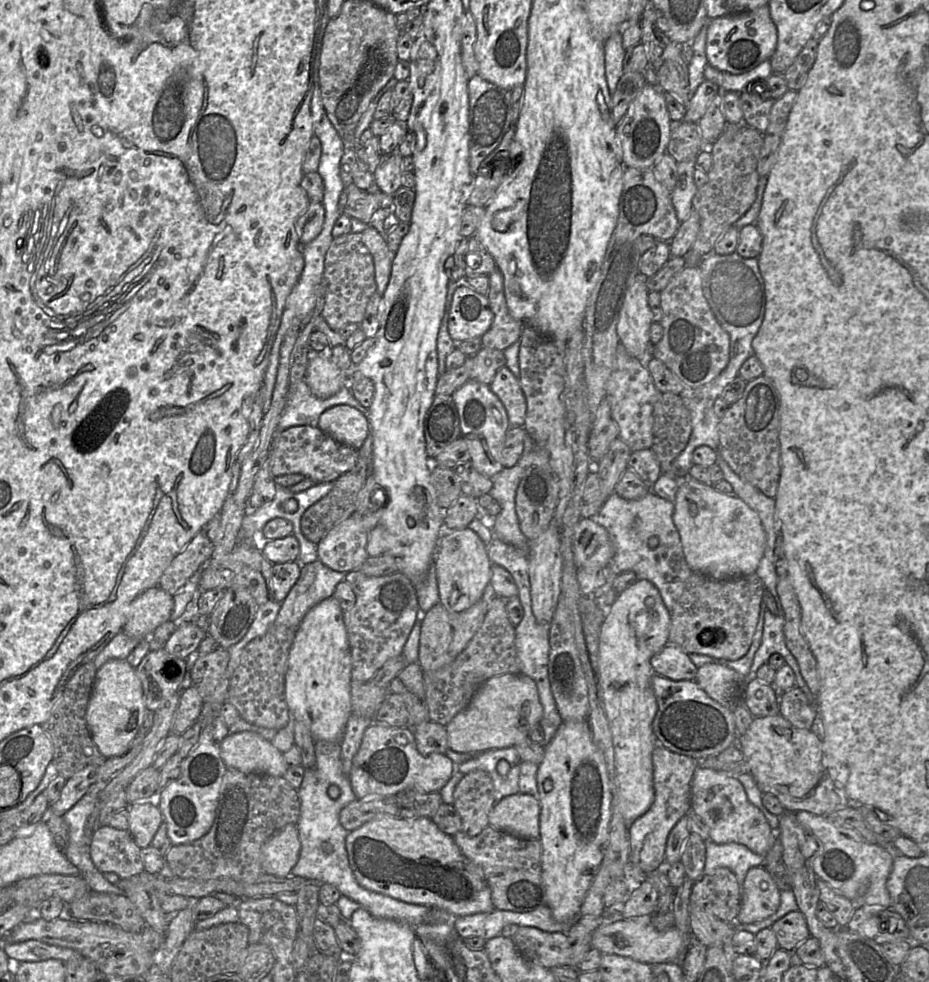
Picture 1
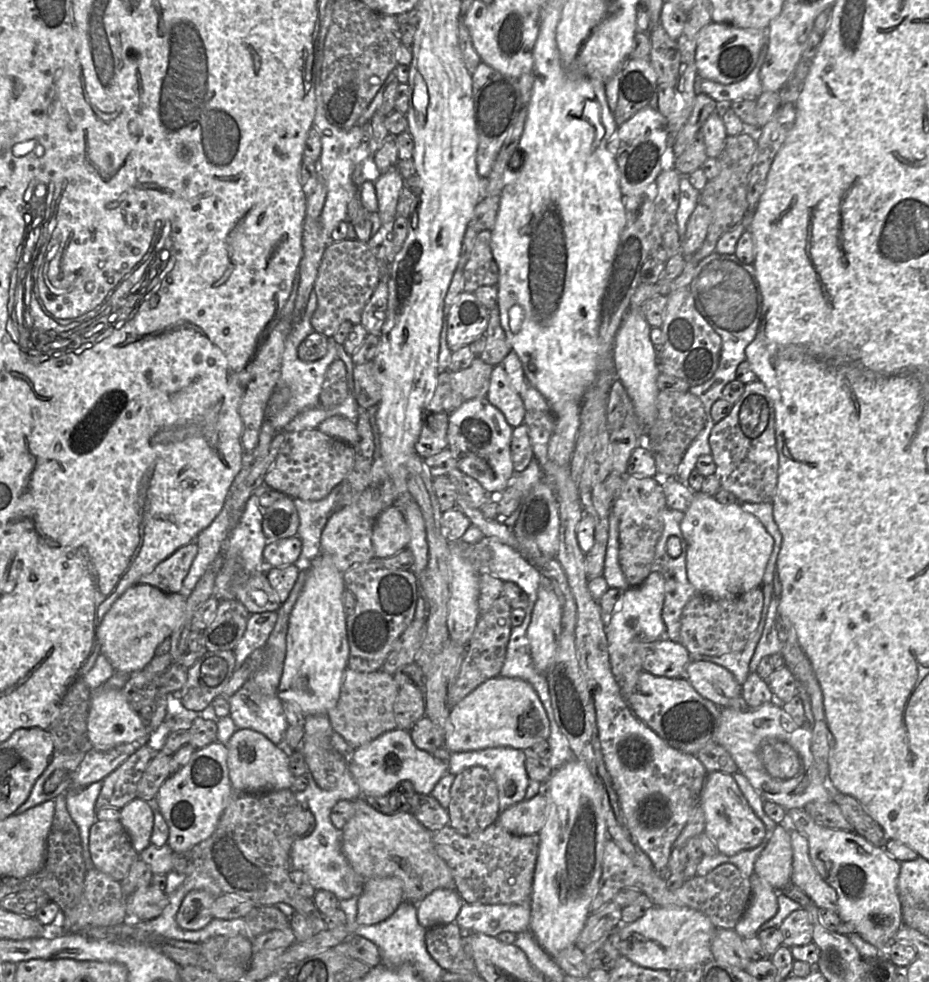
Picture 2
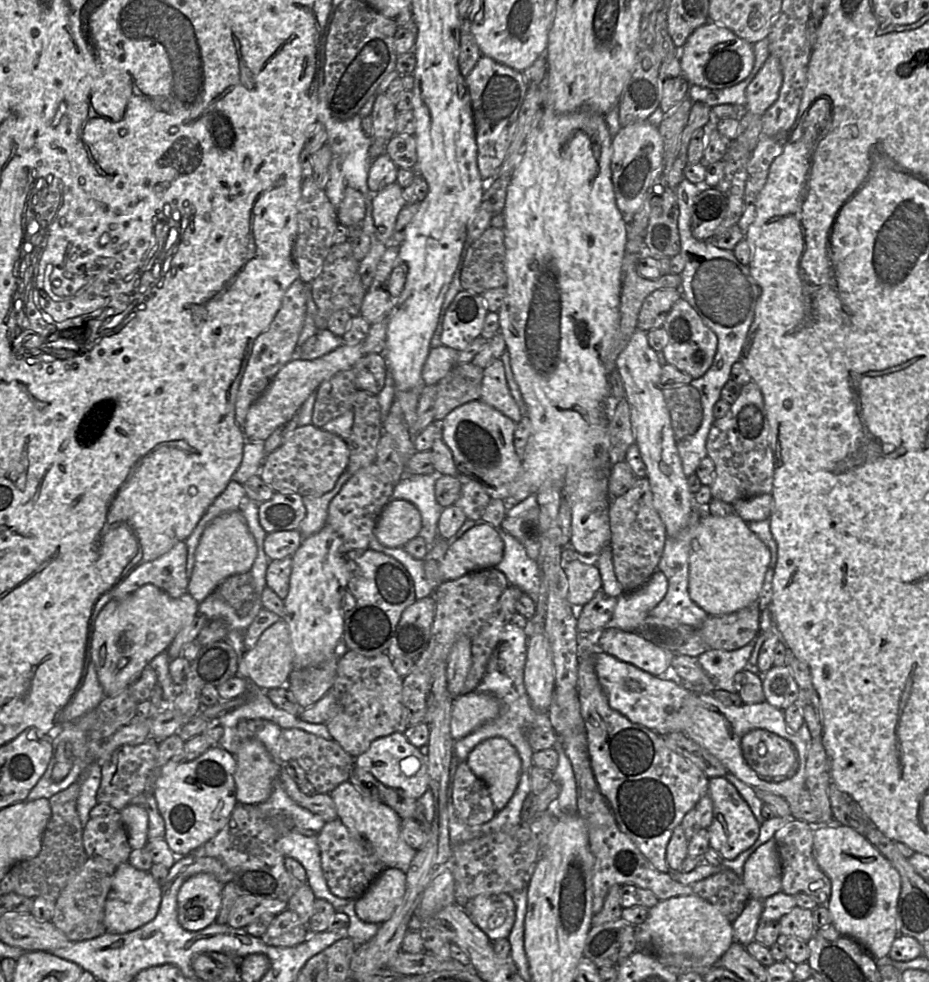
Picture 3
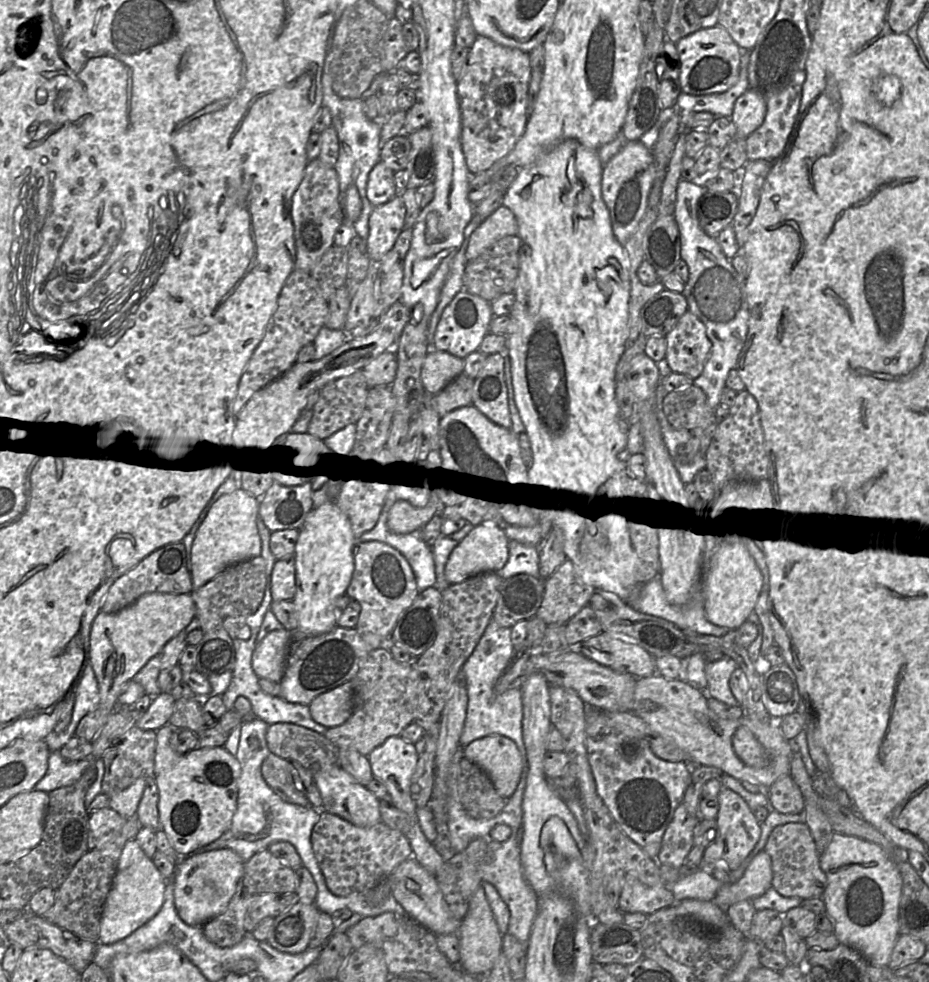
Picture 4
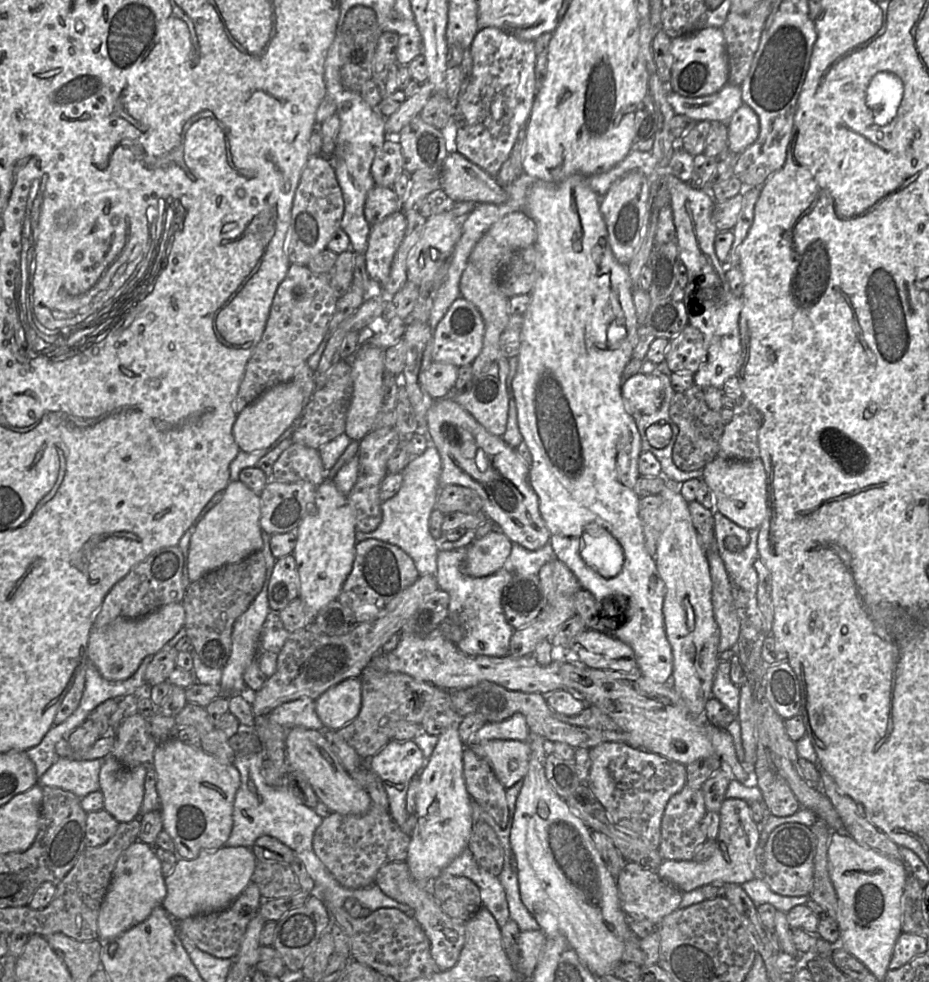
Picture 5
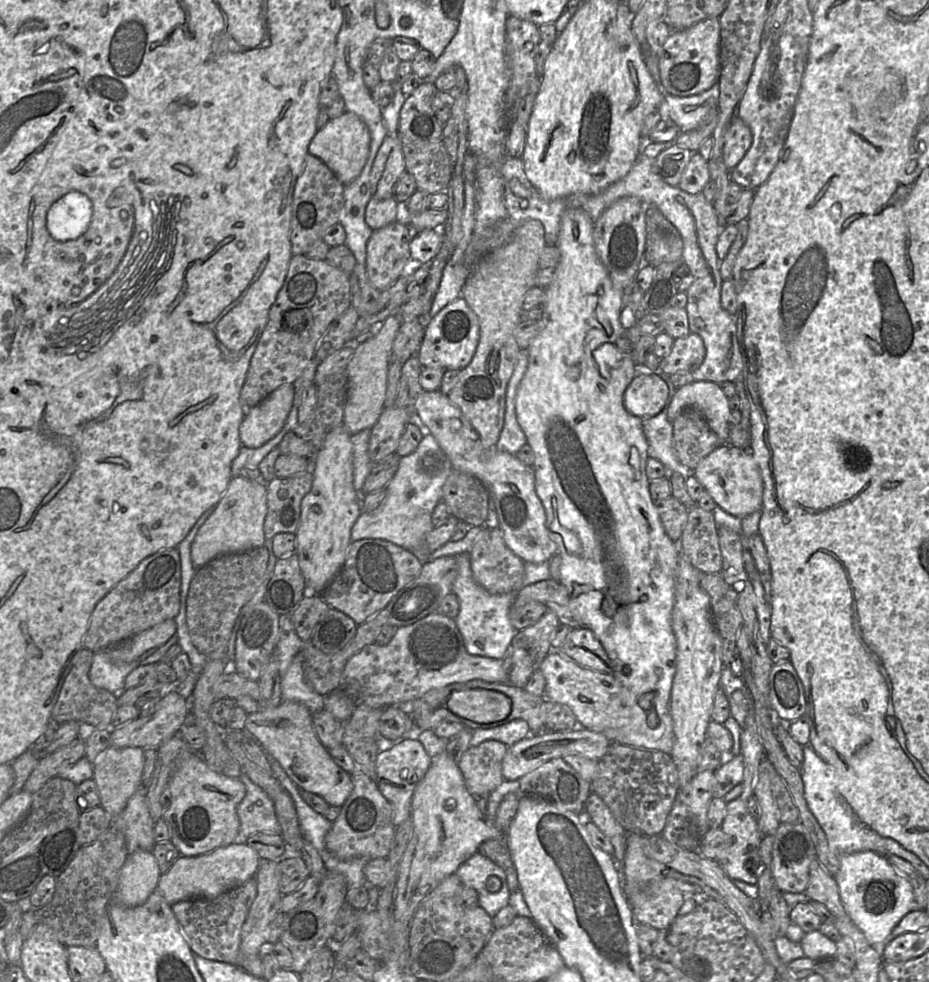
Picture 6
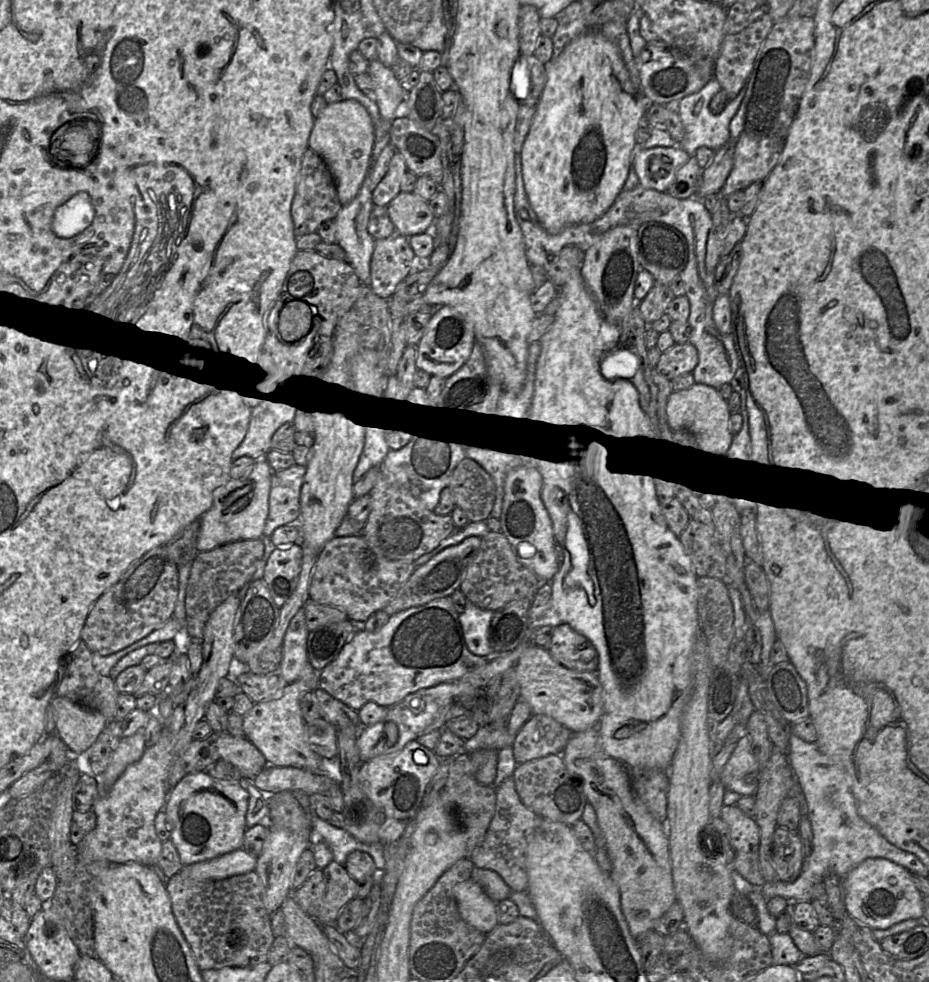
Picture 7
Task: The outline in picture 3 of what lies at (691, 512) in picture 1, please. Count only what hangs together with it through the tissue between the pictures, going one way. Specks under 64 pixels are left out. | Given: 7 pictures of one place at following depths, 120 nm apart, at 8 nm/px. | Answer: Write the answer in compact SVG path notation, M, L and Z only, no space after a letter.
M704 512L696 525L688 527L691 527L688 592L693 602L708 615L719 616L736 612L757 601L771 554L769 548L750 530L748 523L734 512L726 517Z

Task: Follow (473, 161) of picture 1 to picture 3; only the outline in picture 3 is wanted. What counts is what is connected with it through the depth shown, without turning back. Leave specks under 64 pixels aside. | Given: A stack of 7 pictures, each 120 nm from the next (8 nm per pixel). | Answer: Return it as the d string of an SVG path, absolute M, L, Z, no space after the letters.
M484 55L479 58L472 71L465 77L465 83L469 90L473 112L477 167L486 184L498 175L498 170L504 162L528 87L523 72Z

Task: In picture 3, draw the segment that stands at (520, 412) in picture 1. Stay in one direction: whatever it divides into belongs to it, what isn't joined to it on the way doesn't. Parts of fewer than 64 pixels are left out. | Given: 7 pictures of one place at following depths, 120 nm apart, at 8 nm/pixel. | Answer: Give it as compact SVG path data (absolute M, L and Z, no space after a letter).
M500 358L483 369L480 400L500 411L514 423L519 423L523 418L510 393Z

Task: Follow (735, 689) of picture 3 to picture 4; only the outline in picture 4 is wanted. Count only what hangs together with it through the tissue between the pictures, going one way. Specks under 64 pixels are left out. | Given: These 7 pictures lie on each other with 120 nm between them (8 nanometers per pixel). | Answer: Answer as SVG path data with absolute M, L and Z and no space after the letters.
M729 656L707 661L705 664L708 692L712 697L731 706L739 706L729 686L730 677L737 667L737 662Z

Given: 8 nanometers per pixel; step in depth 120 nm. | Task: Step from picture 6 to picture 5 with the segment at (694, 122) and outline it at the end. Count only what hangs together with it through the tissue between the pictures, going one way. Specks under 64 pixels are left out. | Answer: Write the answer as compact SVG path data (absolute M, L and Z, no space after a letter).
M726 84L718 92L702 97L685 97L675 91L667 93L667 101L675 114L688 116L696 121L728 122L743 104L741 86Z

